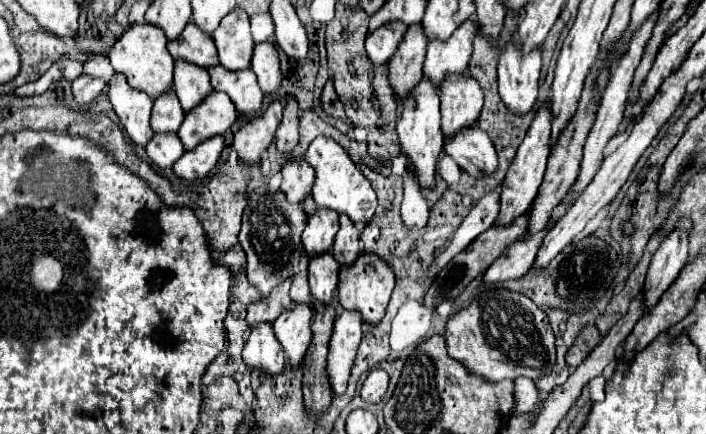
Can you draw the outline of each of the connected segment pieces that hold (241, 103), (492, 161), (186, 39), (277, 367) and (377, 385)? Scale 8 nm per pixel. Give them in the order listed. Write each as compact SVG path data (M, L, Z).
M221 65L209 69L211 85L215 91L223 91L233 101L237 113L247 117L257 117L263 107L263 93L257 85L257 77L251 69L247 71L227 71Z
M477 125L475 129L467 129L467 133L455 137L455 141L445 141L445 153L451 155L457 165L473 177L491 175L499 165L497 151L489 135Z
M191 23L187 25L187 29L183 29L179 41L167 43L167 49L173 59L183 59L203 69L215 67L219 63L213 39L207 37L207 33L199 33L199 29L195 29L195 25Z
M257 325L251 329L249 341L243 349L243 361L251 371L261 371L269 377L283 373L285 357L283 349L279 349L279 341L275 341L271 325Z
M373 369L367 375L367 379L365 379L363 387L361 387L363 401L379 403L383 399L383 395L387 393L387 385L389 385L389 375L385 371L381 371L381 369Z

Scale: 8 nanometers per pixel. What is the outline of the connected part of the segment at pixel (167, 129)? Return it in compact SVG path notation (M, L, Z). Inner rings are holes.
M171 91L167 97L159 97L155 101L151 113L151 129L155 133L177 133L183 119L185 113L179 105L179 99L175 97L175 91Z

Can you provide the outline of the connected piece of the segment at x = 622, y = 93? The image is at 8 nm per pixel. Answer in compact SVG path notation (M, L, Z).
M655 13L653 17L649 17L649 21L643 23L643 27L639 29L639 35L635 35L635 37L631 39L631 45L629 45L629 49L627 49L627 57L623 57L623 61L619 63L619 69L615 69L615 73L613 73L613 77L611 77L611 85L605 89L605 93L603 93L603 97L601 97L601 105L599 105L595 123L593 123L593 127L591 127L591 131L589 131L589 135L587 135L587 143L585 143L585 149L583 149L583 161L581 161L579 177L577 177L573 189L571 189L571 199L565 203L567 209L575 203L575 199L579 197L579 193L581 193L581 191L589 185L589 181L595 177L595 173L599 171L599 165L601 165L601 161L603 161L603 151L605 151L609 139L619 131L619 125L621 125L621 121L623 121L623 117L625 117L623 101L625 101L627 89L629 89L629 85L631 85L633 71L635 71L635 67L639 65L639 57L643 55L643 45L647 43L647 37L651 35L651 25L655 25L655 17L657 17L657 13Z

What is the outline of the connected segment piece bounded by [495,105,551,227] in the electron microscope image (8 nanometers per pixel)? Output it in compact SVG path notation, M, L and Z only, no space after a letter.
M543 105L539 111L537 111L537 117L535 121L531 123L523 143L519 145L517 149L517 155L507 171L507 177L503 181L503 189L501 189L501 197L499 197L499 203L501 203L501 209L499 209L499 215L495 219L495 225L511 225L519 215L523 215L529 207L531 207L531 201L535 199L535 193L543 181L543 173L547 169L547 157L549 157L549 135L551 135L551 109L549 105Z

